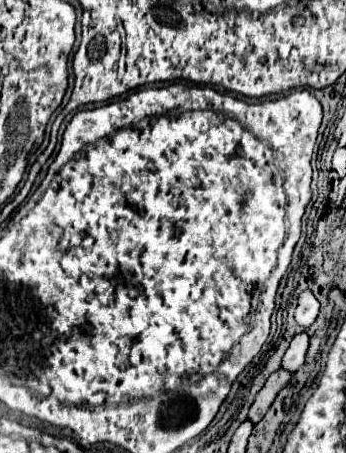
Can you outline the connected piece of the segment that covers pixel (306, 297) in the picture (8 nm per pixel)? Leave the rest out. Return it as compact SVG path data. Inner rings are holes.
M312 291L300 293L300 297L298 297L298 307L296 307L296 311L294 311L296 323L302 325L302 327L310 327L310 325L316 321L316 317L318 317L318 309L320 309L320 303L318 303L318 299L312 295Z

